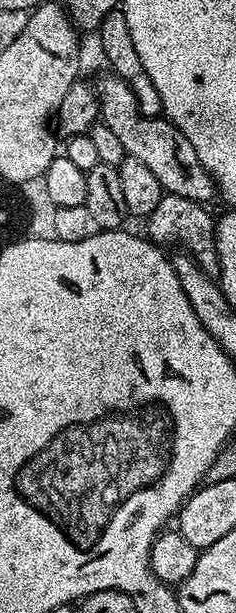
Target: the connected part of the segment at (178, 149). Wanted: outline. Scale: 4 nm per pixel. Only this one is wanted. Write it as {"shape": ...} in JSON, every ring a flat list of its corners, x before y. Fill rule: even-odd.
{"shape":[[107,72,107,75,100,80,99,86,97,82,97,97,102,125,113,128,113,133,117,136,117,140,121,140,124,155,128,158,141,160,141,164,147,165,153,171,153,176,157,176,157,180,161,180,166,193,173,196,185,196,185,200,193,200,204,204,210,203,211,197,213,199,216,197,217,187,215,182,211,179,206,168,197,160,189,140,185,140,185,136,172,122,167,121,166,117,150,118,145,116,137,104,137,96,133,96,131,85,124,78,119,77,114,72]]}

